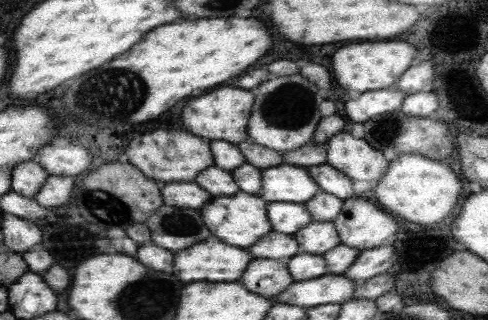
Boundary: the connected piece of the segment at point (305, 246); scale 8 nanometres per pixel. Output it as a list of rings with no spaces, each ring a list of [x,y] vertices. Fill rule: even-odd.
[[[332,221],[310,222],[310,224],[298,230],[294,237],[299,253],[308,253],[312,255],[323,255],[332,248],[339,246],[339,232],[336,231],[336,225]]]

